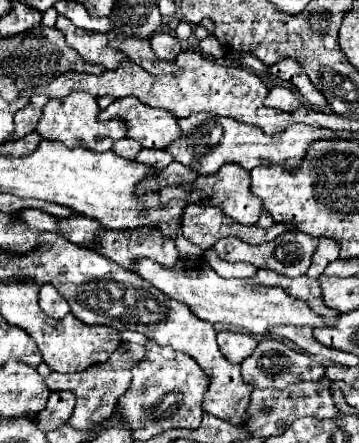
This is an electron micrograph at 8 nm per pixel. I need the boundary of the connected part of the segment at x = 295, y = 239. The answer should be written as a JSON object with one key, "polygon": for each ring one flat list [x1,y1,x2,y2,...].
{"polygon":[[288,229,286,233,282,233,280,237,276,237,270,243,264,243,264,245,248,245,244,241,238,241,236,237,226,237,214,245,214,251,220,259,224,259,228,263,246,261,246,263,256,265,258,269,272,269,284,277,300,277,308,271,312,253,316,251,316,241,318,241,316,237,300,233,298,229]]}

